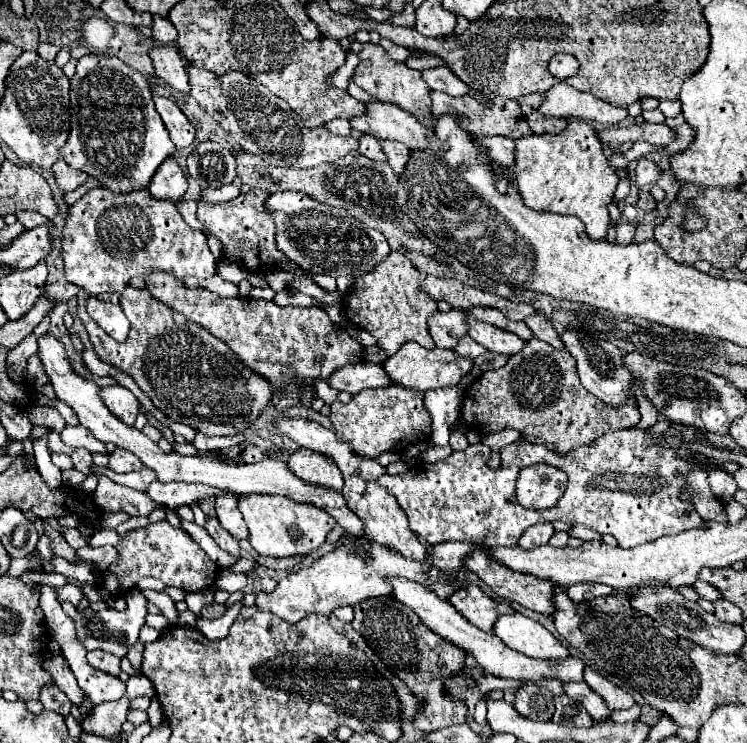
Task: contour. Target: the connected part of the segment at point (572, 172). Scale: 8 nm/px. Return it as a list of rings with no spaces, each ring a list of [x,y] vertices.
[[[570,120],[568,128],[560,134],[532,134],[526,138],[516,140],[516,170],[514,180],[518,184],[518,192],[524,200],[524,204],[538,212],[554,212],[554,214],[574,214],[582,220],[588,238],[592,240],[606,240],[608,228],[610,228],[610,216],[608,216],[608,204],[612,202],[614,190],[618,186],[618,176],[614,168],[608,166],[608,156],[598,140],[596,132],[582,120]]]

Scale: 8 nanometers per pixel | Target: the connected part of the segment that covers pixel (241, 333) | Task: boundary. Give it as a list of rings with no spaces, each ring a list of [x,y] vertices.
[[[160,270],[146,276],[146,290],[154,298],[162,300],[162,304],[170,306],[172,310],[178,310],[188,320],[208,328],[210,334],[224,340],[230,350],[238,358],[242,358],[244,364],[248,364],[254,372],[270,380],[274,394],[282,394],[282,384],[288,382],[288,378],[296,382],[306,380],[312,390],[302,390],[302,404],[308,408],[316,398],[316,378],[328,380],[328,376],[336,368],[342,368],[350,362],[356,362],[354,358],[360,358],[362,346],[342,326],[334,324],[328,318],[326,310],[318,306],[298,308],[276,306],[274,302],[268,302],[264,298],[224,298],[210,290],[190,290],[182,284],[182,280]]]

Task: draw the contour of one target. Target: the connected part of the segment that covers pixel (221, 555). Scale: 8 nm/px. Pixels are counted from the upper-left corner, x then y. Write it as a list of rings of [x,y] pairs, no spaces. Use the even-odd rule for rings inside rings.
[[[180,519],[180,526],[194,538],[194,542],[220,566],[220,568],[230,568],[238,558],[230,558],[230,554],[226,554],[208,534],[206,534],[206,530],[202,528],[202,526],[198,526],[198,524],[194,524],[194,522],[186,522],[186,520]]]

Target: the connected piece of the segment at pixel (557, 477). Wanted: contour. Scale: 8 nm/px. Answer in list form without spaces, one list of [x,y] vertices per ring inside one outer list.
[[[536,464],[520,471],[520,490],[518,502],[530,508],[548,508],[556,506],[566,490],[566,474],[554,470],[547,464]]]

